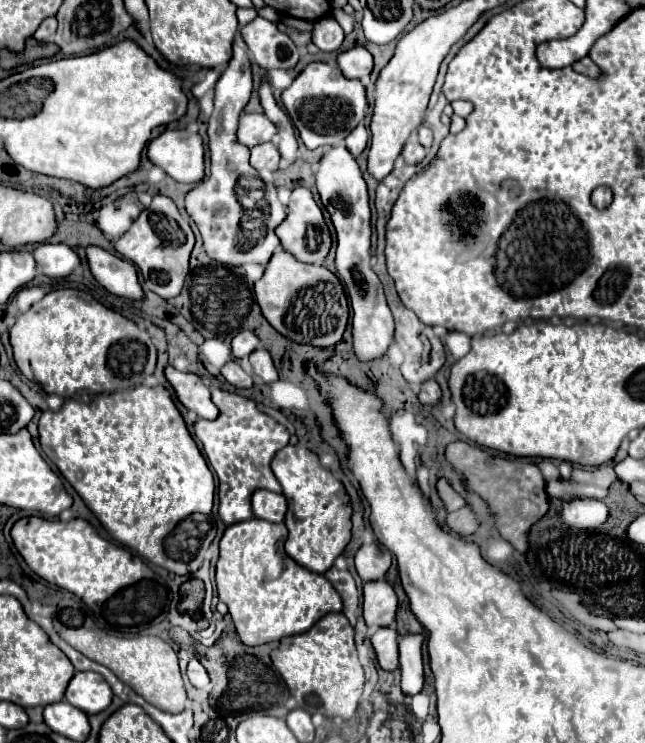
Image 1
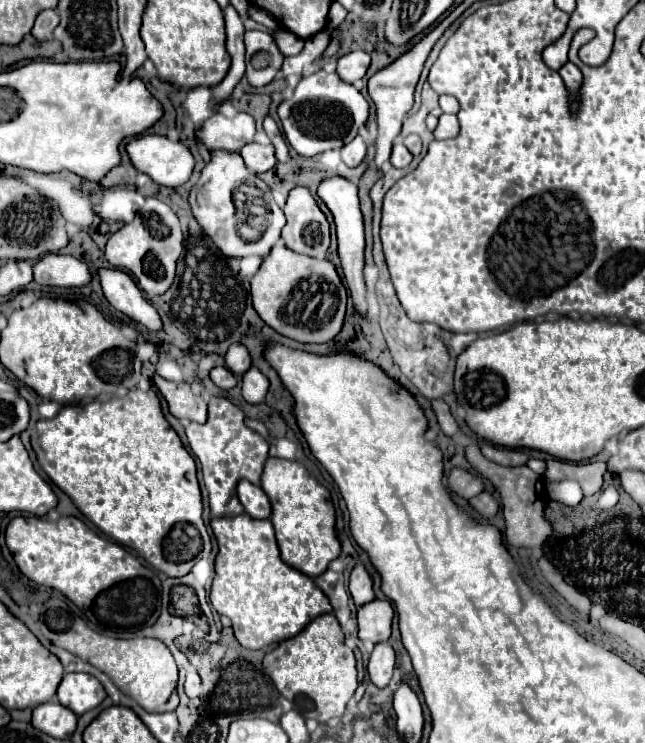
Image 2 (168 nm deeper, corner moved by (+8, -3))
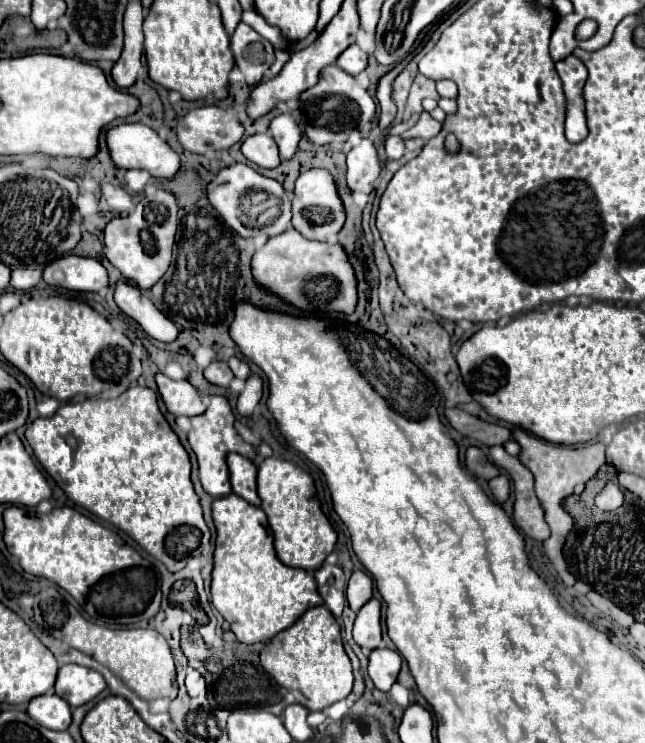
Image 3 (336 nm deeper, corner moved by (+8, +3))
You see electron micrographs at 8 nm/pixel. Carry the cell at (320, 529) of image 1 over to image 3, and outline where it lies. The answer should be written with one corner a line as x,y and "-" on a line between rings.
269,456
259,464
257,492
275,538
277,558
287,566
315,572
333,552
337,534
321,510
311,474
301,470
293,462

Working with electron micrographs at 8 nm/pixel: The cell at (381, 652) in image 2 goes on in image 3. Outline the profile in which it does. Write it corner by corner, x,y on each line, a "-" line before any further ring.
375,648
369,654
369,676
373,684
383,692
387,692
391,684
397,680
399,668
401,668
401,656
395,650

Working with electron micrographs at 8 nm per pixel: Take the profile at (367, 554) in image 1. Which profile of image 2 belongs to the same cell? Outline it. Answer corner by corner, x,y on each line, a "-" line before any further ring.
357,564
353,568
351,580
349,580
349,590
351,590
351,596
353,596
355,606
363,606
363,604
367,604
367,602
371,602
375,598
371,576
365,570
363,564

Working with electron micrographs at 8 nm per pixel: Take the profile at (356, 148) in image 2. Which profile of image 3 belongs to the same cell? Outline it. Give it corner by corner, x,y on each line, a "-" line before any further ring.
361,140
347,154
347,184
353,192
373,192
381,176
379,156
371,140

